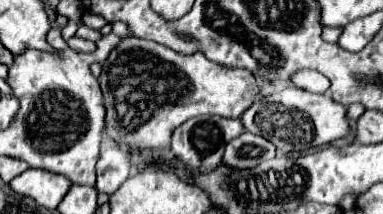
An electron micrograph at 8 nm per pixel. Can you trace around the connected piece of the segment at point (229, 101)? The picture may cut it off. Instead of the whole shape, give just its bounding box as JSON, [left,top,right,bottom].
[99,37,259,151]

